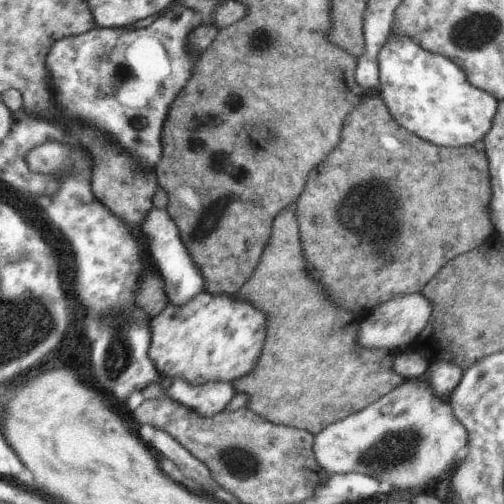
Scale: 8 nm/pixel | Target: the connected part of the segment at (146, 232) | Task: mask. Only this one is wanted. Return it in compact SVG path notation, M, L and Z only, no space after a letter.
M152 206L148 218L141 228L143 236L147 241L147 248L151 254L151 258L155 262L155 266L160 272L160 276L164 278L164 289L167 294L168 301L175 305L183 305L191 298L194 298L202 291L209 290L208 280L202 274L202 269L198 268L197 260L194 260L193 253L189 251L188 245L180 232L180 226L171 215L169 209L159 209Z

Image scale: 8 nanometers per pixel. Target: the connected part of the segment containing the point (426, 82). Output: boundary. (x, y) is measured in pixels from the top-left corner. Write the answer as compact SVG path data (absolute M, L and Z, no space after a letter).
M390 32L377 55L379 87L376 90L394 120L421 139L439 147L482 144L494 124L502 100L468 84L464 72L450 60L434 56L412 37Z

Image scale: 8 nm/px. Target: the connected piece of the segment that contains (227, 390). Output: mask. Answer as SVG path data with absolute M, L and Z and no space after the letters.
M178 377L164 378L162 386L173 401L197 410L206 418L212 418L226 410L237 391L234 386L224 381L208 381L203 385L193 385Z

